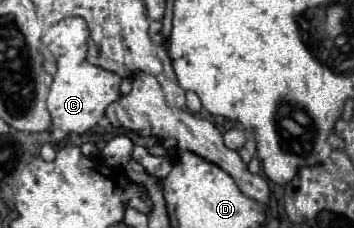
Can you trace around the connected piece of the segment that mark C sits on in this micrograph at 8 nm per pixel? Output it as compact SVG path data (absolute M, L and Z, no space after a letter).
M66 17L42 33L42 43L46 45L46 49L52 55L58 55L58 71L54 73L54 81L48 93L48 111L52 125L62 129L64 133L86 133L104 117L106 107L122 97L122 77L86 61L88 37L88 25L82 17Z

